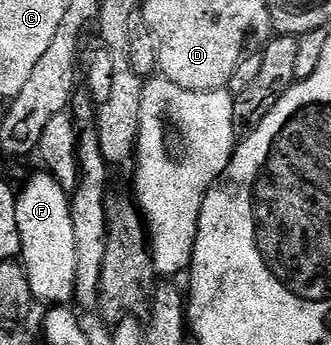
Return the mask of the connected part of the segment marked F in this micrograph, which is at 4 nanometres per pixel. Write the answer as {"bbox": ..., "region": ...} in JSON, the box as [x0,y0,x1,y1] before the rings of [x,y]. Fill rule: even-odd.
{"bbox":[16,171,75,305],"region":[[[39,171],[17,194],[16,216],[20,254],[33,300],[43,305],[68,305],[75,291],[74,227],[69,192],[47,171]]]}

